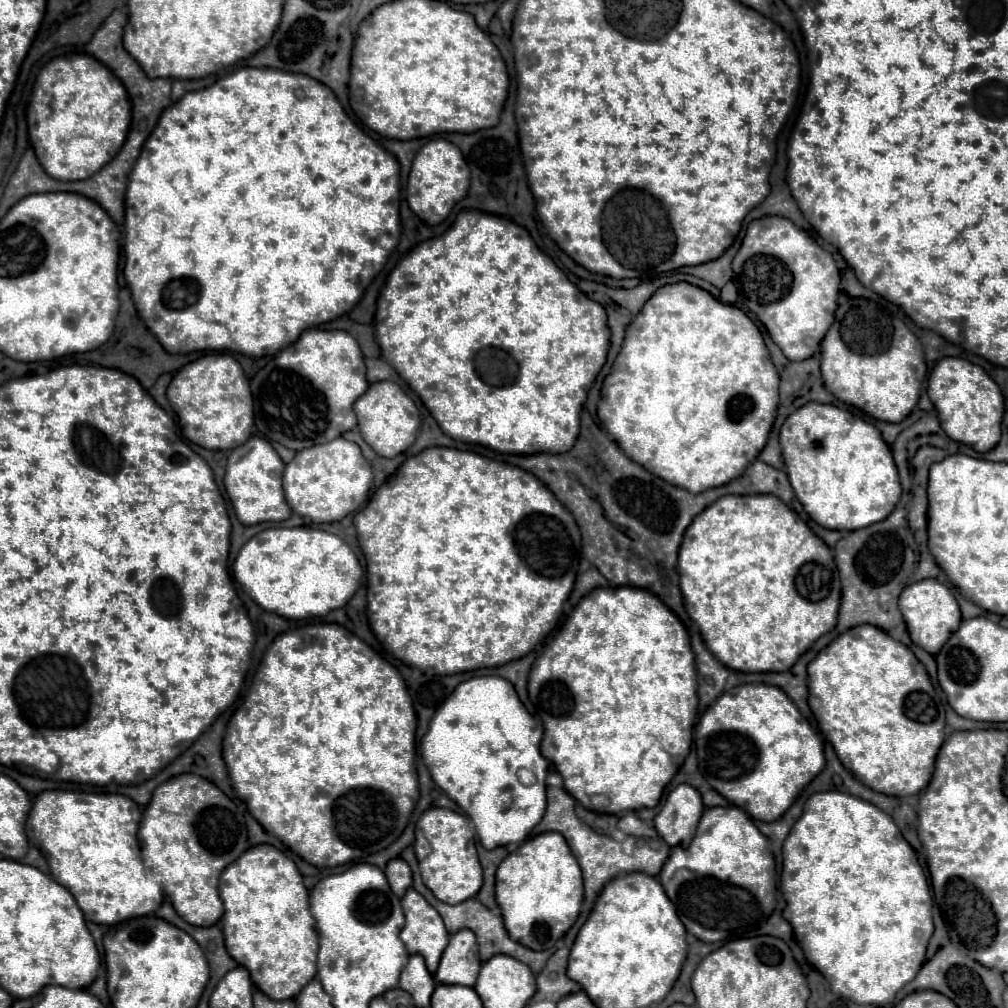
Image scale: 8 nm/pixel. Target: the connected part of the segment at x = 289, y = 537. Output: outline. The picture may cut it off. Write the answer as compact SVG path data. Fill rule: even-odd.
M309 526L275 527L257 533L241 547L233 575L265 611L287 619L309 619L343 607L357 591L363 569L351 547L333 533Z

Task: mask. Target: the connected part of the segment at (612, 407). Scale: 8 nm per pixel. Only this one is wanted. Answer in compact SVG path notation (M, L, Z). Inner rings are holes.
M675 283L675 285L665 285L665 287L657 289L653 293L653 297L643 305L639 315L631 321L625 341L621 345L621 351L611 367L611 373L603 381L597 415L603 423L603 427L607 429L607 433L617 441L617 445L623 449L623 453L631 461L639 463L641 467L645 467L653 475L659 475L663 481L667 481L671 485L683 487L691 493L699 493L699 491L707 491L707 489L713 489L713 487L733 481L735 477L739 477L745 471L745 467L751 461L755 461L759 457L761 449L767 443L771 425L775 421L775 411L777 411L777 401L779 401L777 387L779 387L779 373L775 371L775 365L771 363L769 351L767 351L763 337L761 337L759 329L755 327L755 323L735 305L725 305L725 303L717 301L709 291L689 285L689 283Z

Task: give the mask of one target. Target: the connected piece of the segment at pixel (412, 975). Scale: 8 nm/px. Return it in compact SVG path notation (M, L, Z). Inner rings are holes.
M421 955L409 957L409 963L401 973L399 987L405 989L413 997L415 1007L429 1007L435 981L433 981L433 975L427 971L425 959Z

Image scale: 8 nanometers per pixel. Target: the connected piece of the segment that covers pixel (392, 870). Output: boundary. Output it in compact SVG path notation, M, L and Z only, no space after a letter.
M395 857L387 863L385 875L387 881L391 883L391 891L395 891L395 895L399 897L403 897L405 891L411 887L411 869L401 857Z

